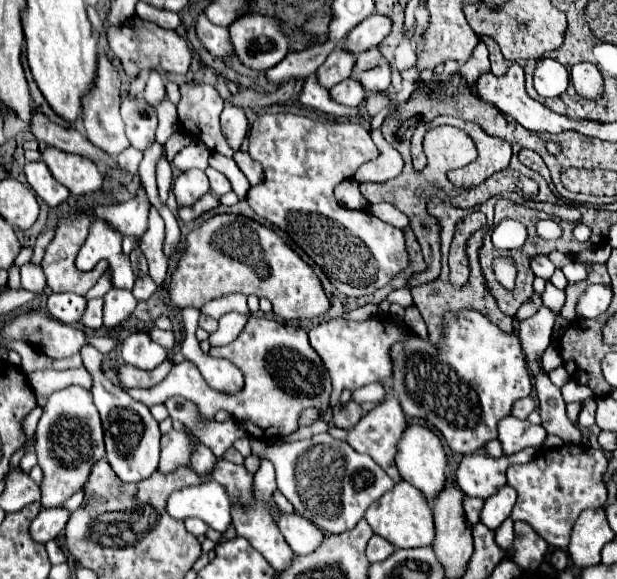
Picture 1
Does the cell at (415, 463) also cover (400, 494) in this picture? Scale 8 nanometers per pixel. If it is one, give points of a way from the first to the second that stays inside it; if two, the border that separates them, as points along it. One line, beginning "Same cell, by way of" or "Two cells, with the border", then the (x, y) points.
Two cells, with the border (403, 479), (406, 482), (411, 482), (412, 486), (418, 488), (424, 495), (424, 498), (430, 503)

